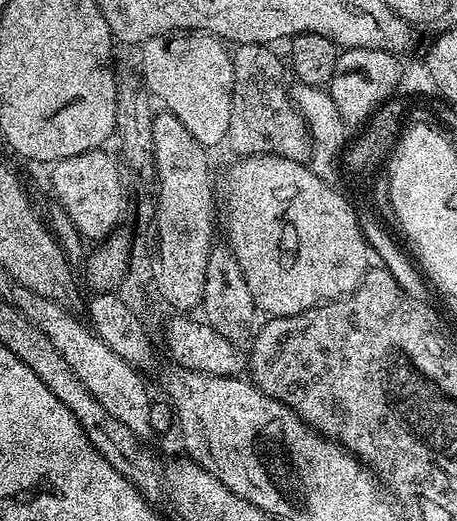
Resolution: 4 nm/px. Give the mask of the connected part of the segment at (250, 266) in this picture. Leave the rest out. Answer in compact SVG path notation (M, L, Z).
M255 154L243 157L226 174L226 183L221 183L220 194L226 197L226 238L230 251L236 256L240 268L244 272L244 280L248 280L248 292L252 292L252 300L259 311L262 310L266 316L275 318L290 318L293 314L299 314L305 310L311 310L317 306L323 306L326 302L335 302L338 298L345 298L352 293L359 283L359 274L362 273L362 266L366 265L366 253L363 250L363 237L359 237L359 225L354 224L354 217L347 209L344 202L347 195L330 187L331 183L324 178L318 178L310 170L309 165L293 162L280 156L271 154Z

